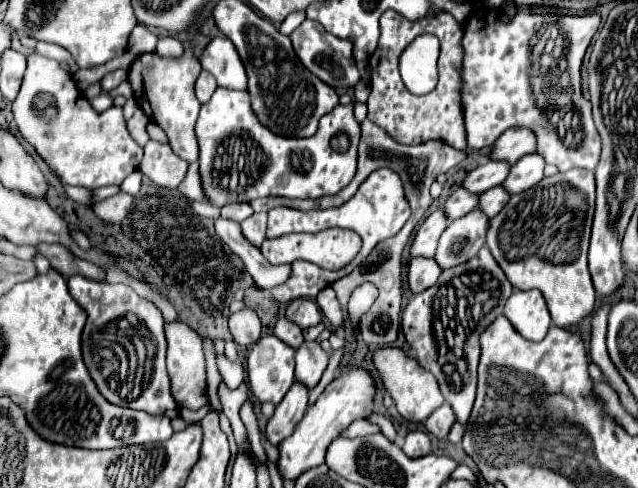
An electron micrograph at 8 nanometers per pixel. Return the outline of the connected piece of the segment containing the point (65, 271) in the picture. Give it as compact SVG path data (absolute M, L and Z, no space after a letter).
M39 243L37 245L37 251L41 255L45 255L51 263L51 267L55 271L59 271L63 277L69 277L69 275L85 275L89 279L105 279L105 275L101 275L101 271L97 271L97 265L95 263L89 263L85 259L79 259L77 255L73 255L67 247L59 245L59 243Z

